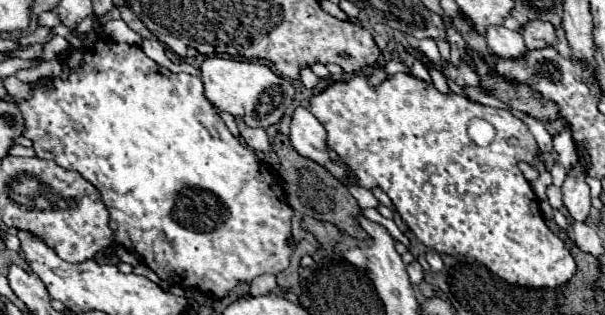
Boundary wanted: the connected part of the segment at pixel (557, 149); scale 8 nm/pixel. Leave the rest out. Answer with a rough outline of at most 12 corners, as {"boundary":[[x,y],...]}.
{"boundary":[[570,127],[554,135],[554,151],[542,161],[550,169],[556,161],[570,169],[576,161]]}

